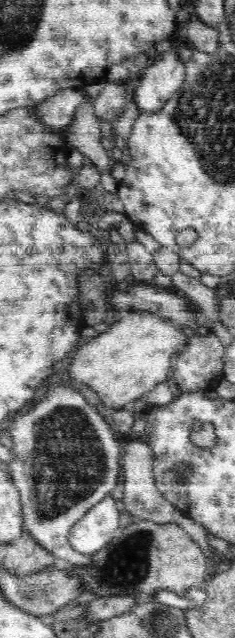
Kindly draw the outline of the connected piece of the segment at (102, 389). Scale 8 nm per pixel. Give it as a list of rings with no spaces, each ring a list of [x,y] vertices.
[[[129,313],[128,316],[115,322],[107,331],[92,337],[86,345],[80,347],[68,365],[69,377],[88,385],[98,396],[106,408],[123,409],[128,403],[140,400],[147,392],[152,391],[158,383],[167,382],[177,357],[186,349],[187,336],[184,331],[169,320],[159,319],[154,314]]]

